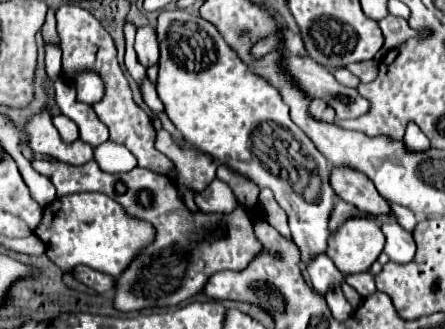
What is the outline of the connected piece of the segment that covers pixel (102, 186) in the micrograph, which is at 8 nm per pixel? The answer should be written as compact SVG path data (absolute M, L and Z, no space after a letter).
M34 160L34 170L50 178L56 186L58 196L68 196L74 192L104 192L114 196L116 202L136 218L144 218L156 226L156 238L116 282L114 306L122 312L142 310L142 308L164 308L176 306L186 298L198 294L210 274L220 270L242 270L258 252L260 242L252 232L252 222L242 206L234 208L230 214L188 210L174 190L174 182L146 168L132 168L130 172L110 174L104 172L94 160L84 166L72 166L58 160Z

